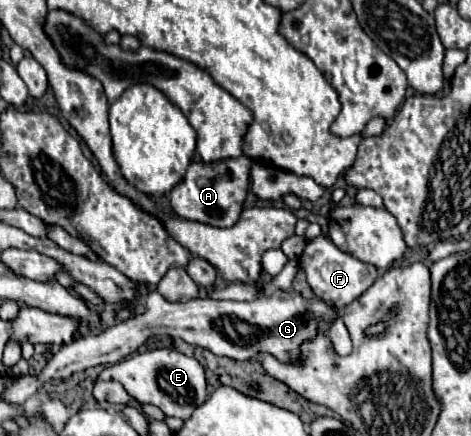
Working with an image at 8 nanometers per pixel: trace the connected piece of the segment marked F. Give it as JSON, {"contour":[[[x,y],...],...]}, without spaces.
{"contour":[[[318,235],[316,239],[308,241],[298,263],[300,263],[300,269],[306,273],[306,281],[310,283],[314,295],[328,303],[334,303],[338,307],[346,307],[348,303],[358,299],[378,277],[378,271],[374,265],[364,263],[364,261],[356,259],[354,255],[342,251],[326,235]]]}

